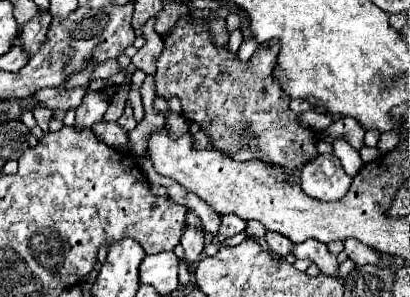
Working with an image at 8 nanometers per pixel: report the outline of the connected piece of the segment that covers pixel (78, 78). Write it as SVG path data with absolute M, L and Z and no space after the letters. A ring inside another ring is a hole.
M88 64L82 72L78 72L78 74L72 74L70 76L70 80L66 82L66 84L62 84L62 88L72 88L72 86L80 86L80 84L86 84L88 80L90 80L90 74L92 74L92 70L94 70L94 64Z

